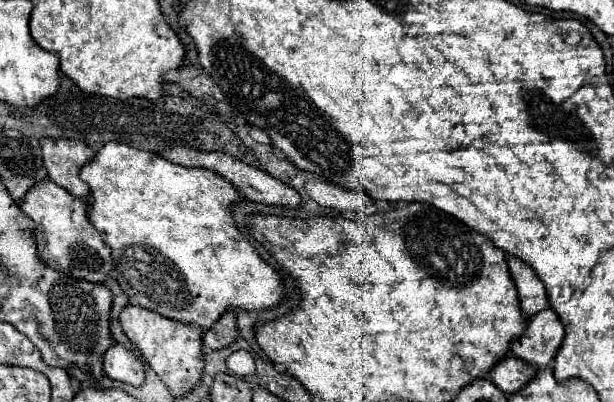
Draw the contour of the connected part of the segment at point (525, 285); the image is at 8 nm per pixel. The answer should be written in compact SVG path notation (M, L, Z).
M507 256L507 264L509 264L511 278L513 278L515 286L517 286L521 312L525 316L531 316L531 314L537 314L539 310L549 308L545 286L537 278L537 274L525 262L521 262L515 256Z

